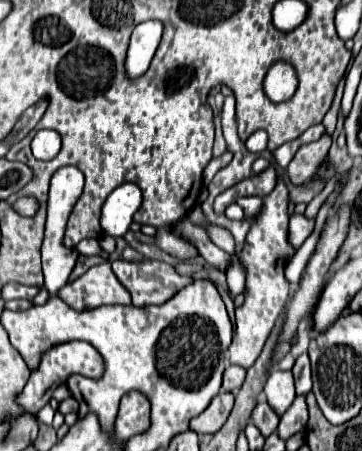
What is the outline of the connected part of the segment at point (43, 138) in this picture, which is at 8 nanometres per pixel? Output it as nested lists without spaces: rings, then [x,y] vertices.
[[[38,130],[32,140],[32,154],[40,160],[52,160],[62,148],[62,136],[56,130]]]

